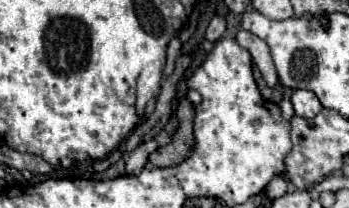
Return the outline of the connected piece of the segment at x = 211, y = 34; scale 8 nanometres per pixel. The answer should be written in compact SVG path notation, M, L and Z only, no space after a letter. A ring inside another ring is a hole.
M215 16L215 18L209 22L209 26L207 26L205 38L207 38L209 42L217 42L217 40L223 36L225 28L227 28L227 24L225 24L225 18L221 18L221 16Z

